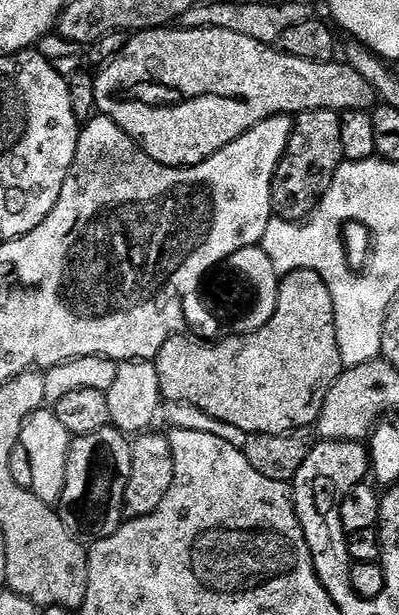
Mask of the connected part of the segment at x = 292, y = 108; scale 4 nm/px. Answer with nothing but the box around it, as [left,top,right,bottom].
[95,27,377,167]

